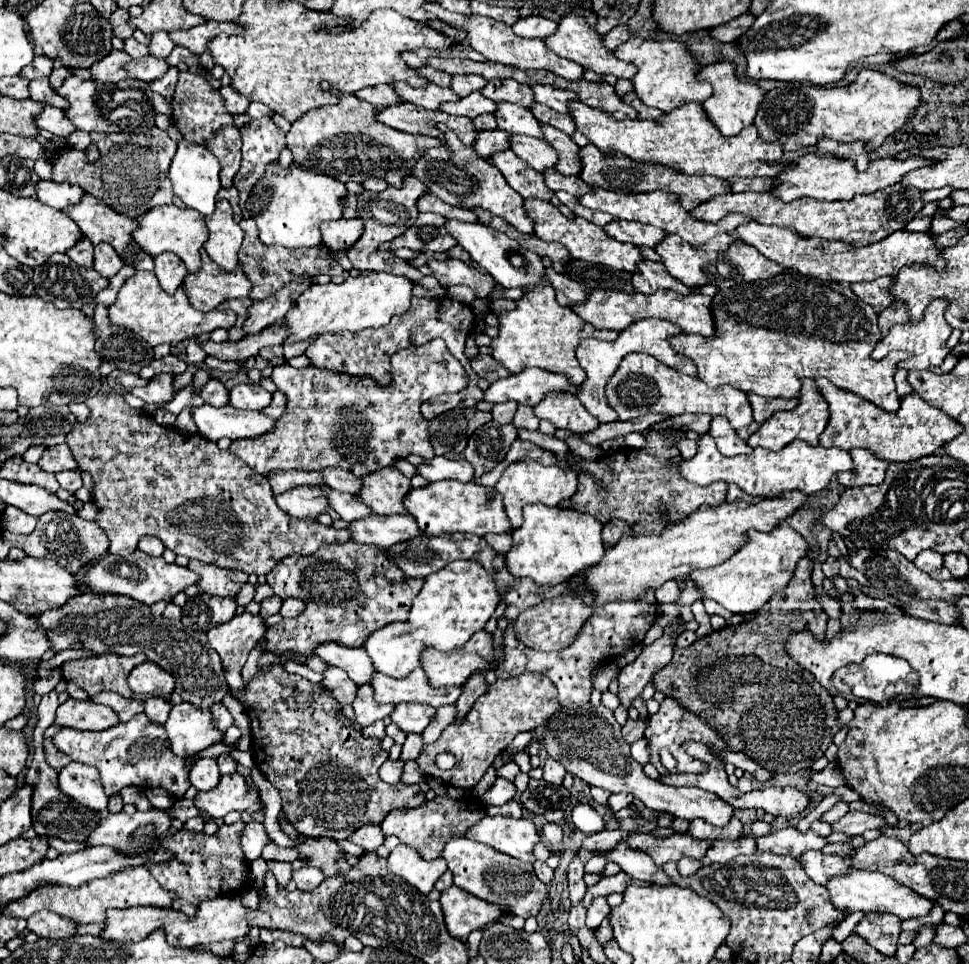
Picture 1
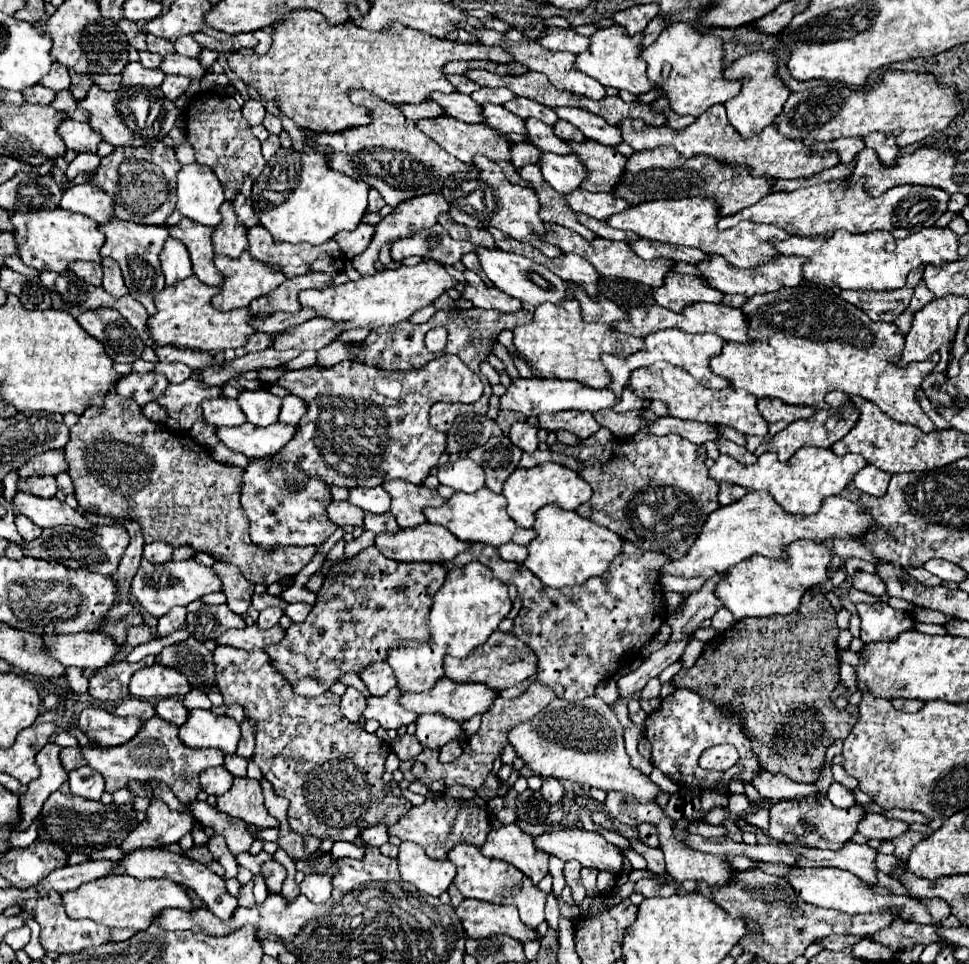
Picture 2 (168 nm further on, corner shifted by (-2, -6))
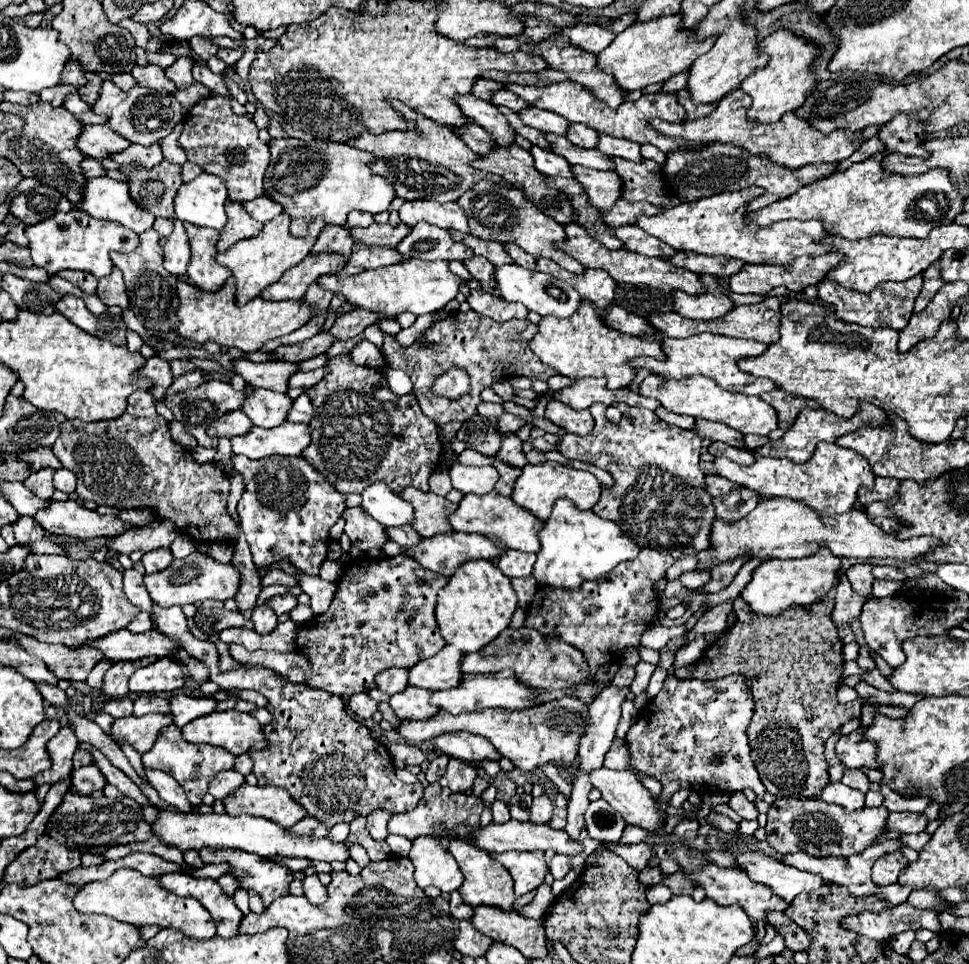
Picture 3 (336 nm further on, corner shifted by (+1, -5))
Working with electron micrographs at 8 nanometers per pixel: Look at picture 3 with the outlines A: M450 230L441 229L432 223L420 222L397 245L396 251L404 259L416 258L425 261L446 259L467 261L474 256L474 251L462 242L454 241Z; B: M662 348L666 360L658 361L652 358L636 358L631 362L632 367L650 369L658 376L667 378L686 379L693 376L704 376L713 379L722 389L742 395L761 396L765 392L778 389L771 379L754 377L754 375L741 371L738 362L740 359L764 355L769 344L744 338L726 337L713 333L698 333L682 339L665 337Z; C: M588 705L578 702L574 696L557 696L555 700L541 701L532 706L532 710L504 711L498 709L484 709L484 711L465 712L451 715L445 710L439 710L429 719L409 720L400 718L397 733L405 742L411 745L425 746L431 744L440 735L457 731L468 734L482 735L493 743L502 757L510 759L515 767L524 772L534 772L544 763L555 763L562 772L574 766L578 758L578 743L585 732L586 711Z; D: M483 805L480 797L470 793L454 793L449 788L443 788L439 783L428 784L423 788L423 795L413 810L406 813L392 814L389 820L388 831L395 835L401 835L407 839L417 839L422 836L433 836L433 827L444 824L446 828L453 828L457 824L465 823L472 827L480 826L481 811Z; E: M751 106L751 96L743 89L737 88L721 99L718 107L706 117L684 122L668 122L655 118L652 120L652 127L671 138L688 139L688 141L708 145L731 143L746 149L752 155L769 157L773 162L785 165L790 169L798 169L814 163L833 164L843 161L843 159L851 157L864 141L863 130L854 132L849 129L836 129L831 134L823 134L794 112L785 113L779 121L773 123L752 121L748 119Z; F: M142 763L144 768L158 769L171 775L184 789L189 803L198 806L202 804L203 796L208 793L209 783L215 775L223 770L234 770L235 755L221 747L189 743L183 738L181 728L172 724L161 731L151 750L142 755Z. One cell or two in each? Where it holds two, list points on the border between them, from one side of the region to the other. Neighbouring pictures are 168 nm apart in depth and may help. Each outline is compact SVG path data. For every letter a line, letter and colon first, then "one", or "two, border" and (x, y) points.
A: one
B: one
C: one
D: one
E: one
F: one

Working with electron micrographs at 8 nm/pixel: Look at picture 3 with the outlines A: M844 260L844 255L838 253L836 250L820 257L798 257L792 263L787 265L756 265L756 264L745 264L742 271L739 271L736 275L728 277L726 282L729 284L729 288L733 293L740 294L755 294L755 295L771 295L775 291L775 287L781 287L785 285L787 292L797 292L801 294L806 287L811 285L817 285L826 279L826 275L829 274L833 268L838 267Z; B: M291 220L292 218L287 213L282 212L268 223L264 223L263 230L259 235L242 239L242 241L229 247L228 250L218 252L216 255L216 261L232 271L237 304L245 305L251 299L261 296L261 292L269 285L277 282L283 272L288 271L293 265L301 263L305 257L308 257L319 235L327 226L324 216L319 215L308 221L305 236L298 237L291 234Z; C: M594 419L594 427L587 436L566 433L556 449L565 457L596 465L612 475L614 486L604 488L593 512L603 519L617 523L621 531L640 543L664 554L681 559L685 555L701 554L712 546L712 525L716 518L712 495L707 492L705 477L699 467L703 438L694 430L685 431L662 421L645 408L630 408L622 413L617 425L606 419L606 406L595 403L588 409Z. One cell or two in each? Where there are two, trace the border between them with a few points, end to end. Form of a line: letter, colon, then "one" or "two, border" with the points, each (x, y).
A: one
B: one
C: one

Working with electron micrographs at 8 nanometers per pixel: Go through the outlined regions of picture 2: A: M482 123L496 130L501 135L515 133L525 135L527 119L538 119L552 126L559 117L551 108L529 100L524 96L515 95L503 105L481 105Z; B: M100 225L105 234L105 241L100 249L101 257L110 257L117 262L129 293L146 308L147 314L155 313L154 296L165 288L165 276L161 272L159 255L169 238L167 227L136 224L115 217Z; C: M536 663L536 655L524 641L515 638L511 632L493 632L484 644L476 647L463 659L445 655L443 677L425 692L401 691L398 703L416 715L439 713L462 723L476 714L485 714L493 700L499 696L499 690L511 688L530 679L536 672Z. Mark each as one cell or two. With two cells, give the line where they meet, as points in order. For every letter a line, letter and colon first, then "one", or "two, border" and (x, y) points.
A: two, border (503, 105), (505, 109), (512, 111), (523, 120)
B: one
C: two, border (443, 677), (448, 677), (457, 683), (482, 683), (487, 687), (498, 690)

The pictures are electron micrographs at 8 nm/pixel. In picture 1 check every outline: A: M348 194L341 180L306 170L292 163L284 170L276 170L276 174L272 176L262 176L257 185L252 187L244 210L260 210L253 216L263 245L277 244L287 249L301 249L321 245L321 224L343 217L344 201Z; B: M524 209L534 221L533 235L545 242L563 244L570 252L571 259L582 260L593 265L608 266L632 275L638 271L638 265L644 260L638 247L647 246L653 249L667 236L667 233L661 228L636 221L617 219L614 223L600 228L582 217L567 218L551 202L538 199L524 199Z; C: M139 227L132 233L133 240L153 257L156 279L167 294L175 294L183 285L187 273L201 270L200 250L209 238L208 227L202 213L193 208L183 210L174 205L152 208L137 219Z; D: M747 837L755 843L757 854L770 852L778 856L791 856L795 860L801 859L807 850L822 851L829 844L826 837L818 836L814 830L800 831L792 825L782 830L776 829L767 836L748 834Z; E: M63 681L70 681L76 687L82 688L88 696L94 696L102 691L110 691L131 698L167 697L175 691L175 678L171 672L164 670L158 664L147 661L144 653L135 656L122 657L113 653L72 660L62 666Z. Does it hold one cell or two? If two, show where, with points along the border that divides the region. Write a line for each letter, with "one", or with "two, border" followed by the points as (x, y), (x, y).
A: one
B: two, border (602, 229), (615, 239), (631, 242), (638, 246)
C: two, border (153, 257), (163, 251), (173, 251), (183, 263), (187, 272)
D: one
E: two, border (146, 661), (138, 663), (126, 676), (126, 681), (134, 695)

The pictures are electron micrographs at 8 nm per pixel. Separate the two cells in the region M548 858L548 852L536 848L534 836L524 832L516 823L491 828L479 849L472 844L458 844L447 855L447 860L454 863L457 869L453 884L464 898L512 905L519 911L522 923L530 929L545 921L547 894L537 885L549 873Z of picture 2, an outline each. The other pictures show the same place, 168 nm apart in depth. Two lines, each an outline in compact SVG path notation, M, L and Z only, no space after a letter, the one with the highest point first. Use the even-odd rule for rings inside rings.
M516 823L491 828L480 852L497 860L516 866L536 885L549 873L550 855L536 848L535 838Z
M472 844L454 846L448 852L447 860L456 865L457 872L453 884L464 898L483 900L497 905L512 905L519 911L522 923L530 929L537 928L541 922L545 921L546 892L542 892L516 866L503 860L487 858L478 847Z

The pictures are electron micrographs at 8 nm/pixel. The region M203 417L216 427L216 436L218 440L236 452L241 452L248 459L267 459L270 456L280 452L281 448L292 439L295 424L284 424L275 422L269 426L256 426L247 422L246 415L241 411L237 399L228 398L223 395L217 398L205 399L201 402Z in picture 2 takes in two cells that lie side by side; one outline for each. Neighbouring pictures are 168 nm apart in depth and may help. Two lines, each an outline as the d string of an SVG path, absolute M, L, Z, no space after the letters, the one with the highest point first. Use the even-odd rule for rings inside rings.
M223 395L217 398L205 399L201 402L203 417L214 427L239 426L247 422L246 415L241 411L237 399L228 398Z
M244 422L239 426L216 427L218 440L236 452L241 452L248 459L267 459L280 452L281 448L292 439L295 424L275 422L269 426L256 426Z

